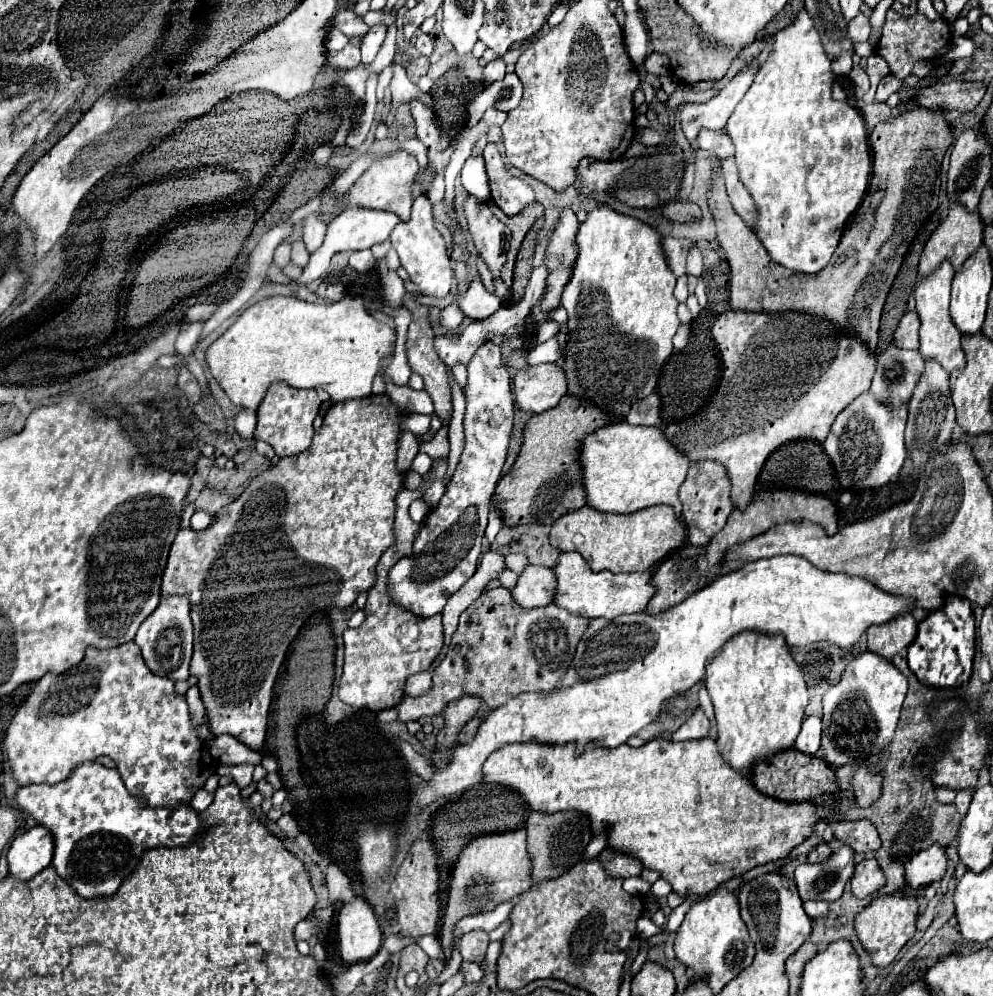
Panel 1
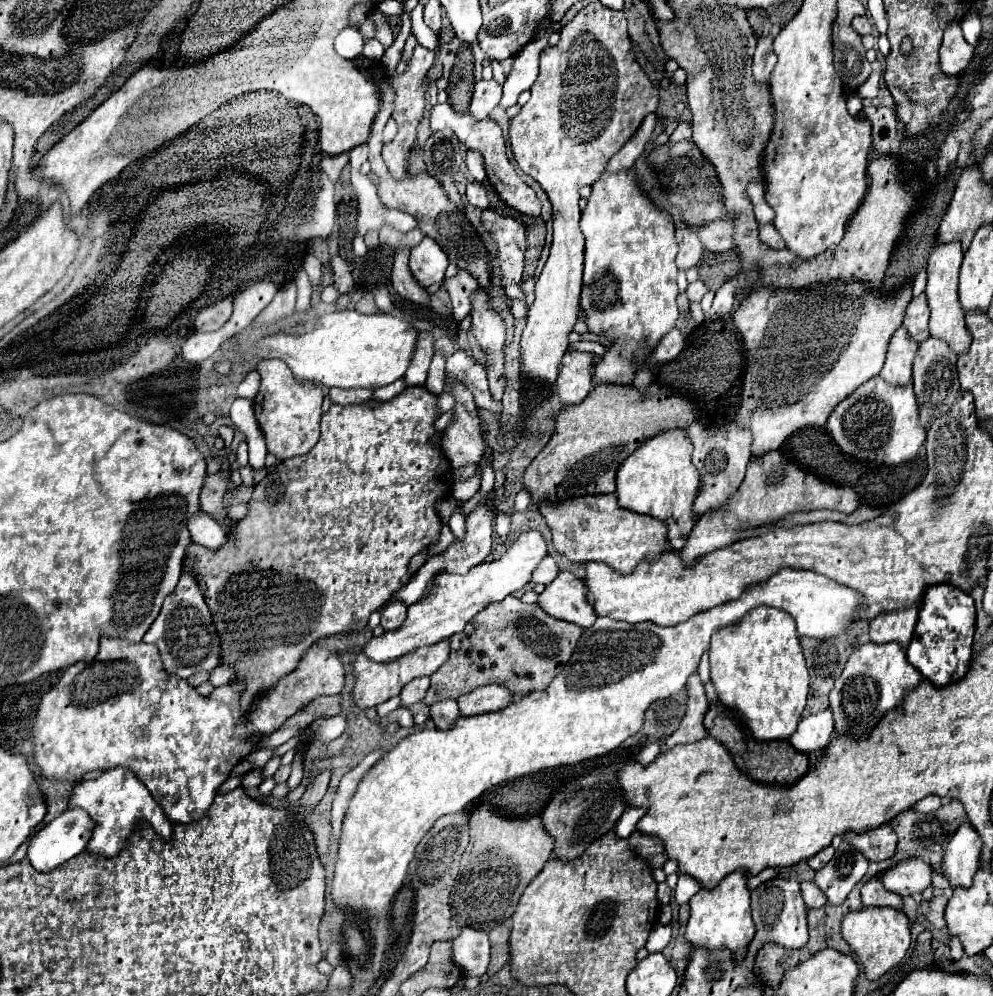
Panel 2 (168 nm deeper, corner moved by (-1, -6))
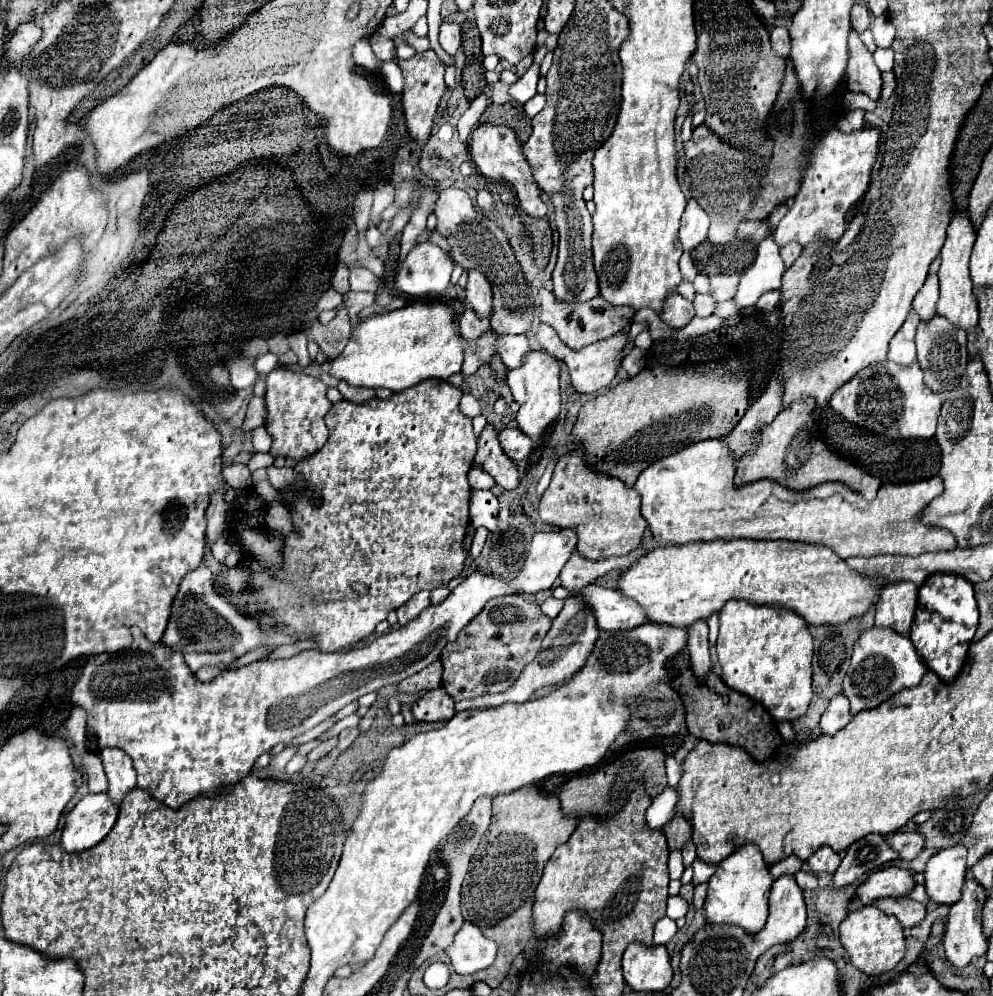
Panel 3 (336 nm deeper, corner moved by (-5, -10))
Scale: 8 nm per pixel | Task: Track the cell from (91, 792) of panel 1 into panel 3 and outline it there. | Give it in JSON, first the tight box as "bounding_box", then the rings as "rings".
{"bounding_box":[100,749,136,807],"rings":[[[104,749],[100,757],[108,779],[108,797],[116,807],[120,807],[124,797],[136,787],[136,769],[132,759],[120,749]]]}

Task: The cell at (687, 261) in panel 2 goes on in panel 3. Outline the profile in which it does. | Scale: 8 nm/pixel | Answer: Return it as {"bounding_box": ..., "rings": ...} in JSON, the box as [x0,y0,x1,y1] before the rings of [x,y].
{"bounding_box":[678,199,710,253],"rings":[[[690,199],[686,205],[686,211],[682,215],[682,225],[680,225],[680,233],[678,233],[682,251],[692,253],[700,243],[704,243],[708,225],[710,225],[710,221],[708,221],[706,211],[694,199]]]}

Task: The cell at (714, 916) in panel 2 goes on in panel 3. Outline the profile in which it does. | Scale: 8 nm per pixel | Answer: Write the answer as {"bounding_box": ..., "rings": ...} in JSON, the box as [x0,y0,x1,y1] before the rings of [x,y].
{"bounding_box":[704,845,772,935],"rings":[[[744,845],[732,857],[724,859],[716,873],[708,881],[708,895],[704,903],[704,915],[708,925],[738,925],[748,935],[758,933],[768,917],[768,891],[772,887],[772,877],[768,873],[768,863],[754,845]]]}

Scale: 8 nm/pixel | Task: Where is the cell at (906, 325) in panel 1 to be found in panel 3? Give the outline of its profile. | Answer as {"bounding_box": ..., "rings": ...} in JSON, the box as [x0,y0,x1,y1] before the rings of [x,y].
{"bounding_box":[914,275,938,323],"rings":[[[930,275],[924,287],[914,297],[914,311],[920,315],[922,323],[930,321],[930,317],[936,315],[936,301],[938,301],[938,277]]]}

